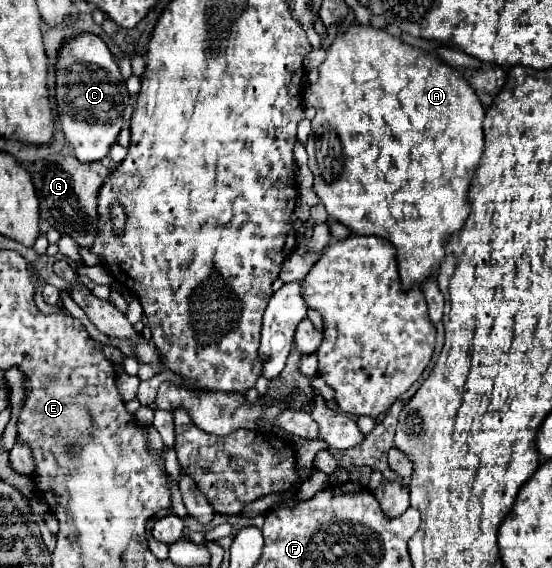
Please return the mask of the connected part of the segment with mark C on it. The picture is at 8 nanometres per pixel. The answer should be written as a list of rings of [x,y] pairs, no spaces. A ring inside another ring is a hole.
[[[94,34],[72,38],[58,54],[56,104],[62,130],[80,162],[98,162],[118,142],[120,130],[132,118],[134,102],[126,90],[116,58]]]

